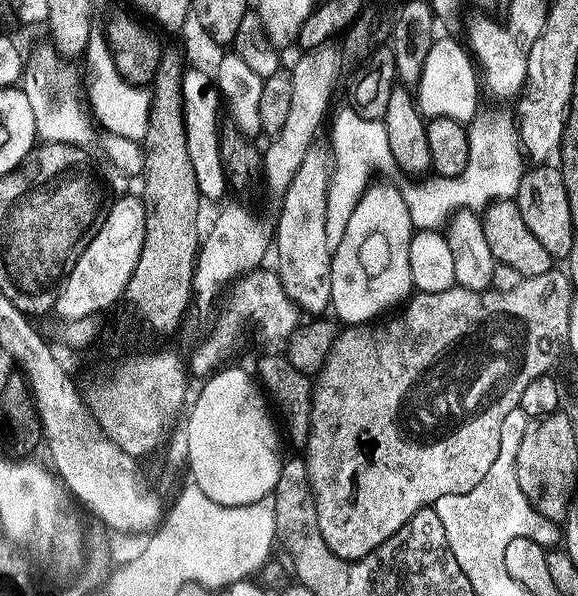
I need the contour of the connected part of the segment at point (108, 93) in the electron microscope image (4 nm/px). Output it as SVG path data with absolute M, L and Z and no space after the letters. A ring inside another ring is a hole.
M93 21L90 25L89 45L84 53L84 59L86 59L86 74L88 76L88 90L86 86L86 100L89 107L94 108L92 110L95 121L101 126L103 131L112 134L125 135L126 133L134 134L138 128L138 120L142 123L142 126L147 125L150 120L150 113L153 110L153 95L149 89L145 87L130 84L120 75L116 70L115 60L112 58L111 48L107 44L106 28L103 21ZM128 110L138 110L138 120L134 116L128 117Z

